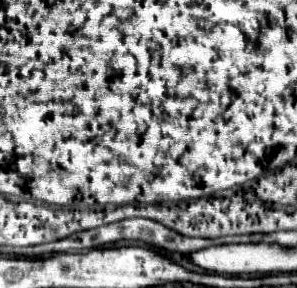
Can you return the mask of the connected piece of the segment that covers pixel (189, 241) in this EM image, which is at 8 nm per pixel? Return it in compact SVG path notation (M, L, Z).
M130 218L130 220L122 220L122 222L114 222L110 226L100 226L100 228L94 228L94 230L84 230L84 232L76 232L76 234L70 234L62 240L56 240L56 242L50 242L50 244L40 244L36 246L38 252L42 254L56 254L56 252L68 252L68 250L82 250L82 248L100 248L100 246L106 246L106 244L116 244L116 242L142 242L142 244L148 244L152 248L162 248L166 252L180 252L180 254L188 254L188 252L194 252L194 250L202 250L206 246L212 246L212 244L238 244L238 242L252 242L252 244L260 244L262 242L262 234L248 234L248 236L226 236L226 238L218 238L218 240L210 240L210 238L188 238L188 236L182 236L154 220L148 220L148 218Z

